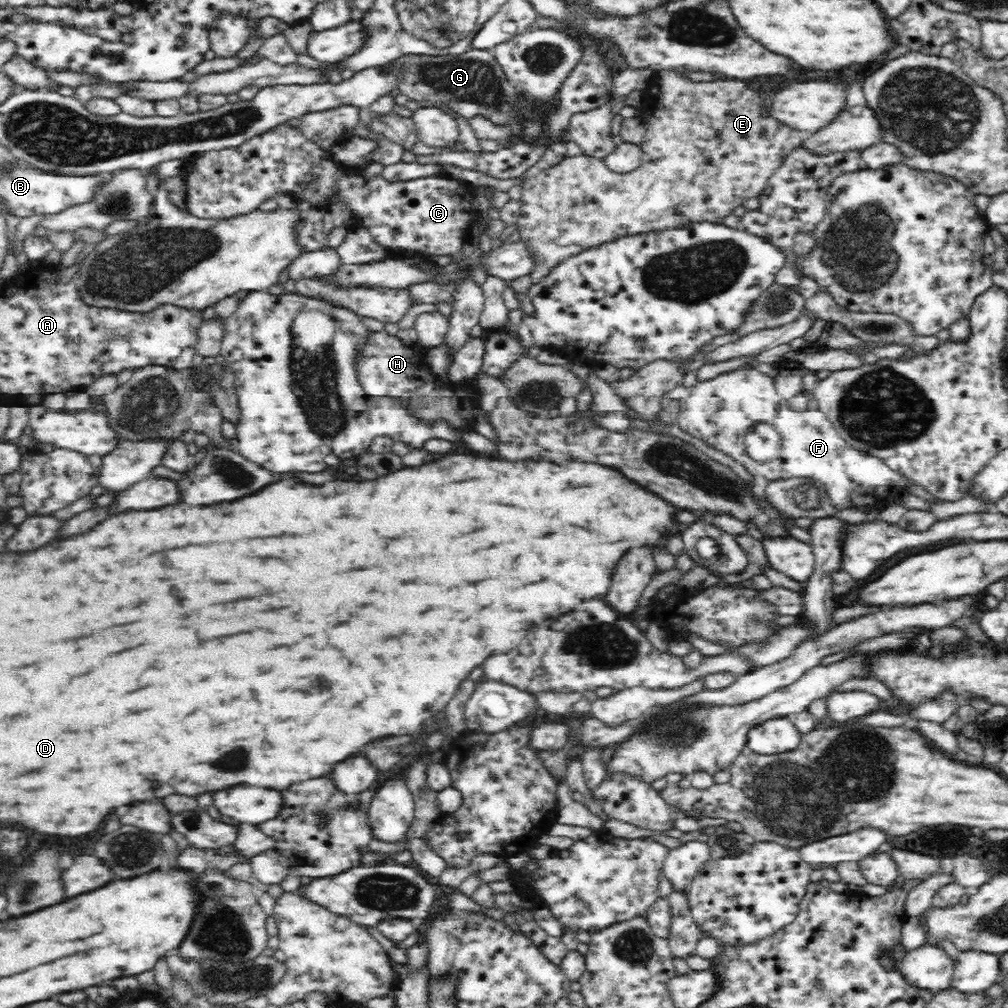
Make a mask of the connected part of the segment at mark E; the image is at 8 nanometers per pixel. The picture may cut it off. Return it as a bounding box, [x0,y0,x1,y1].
[517,69,811,283]

